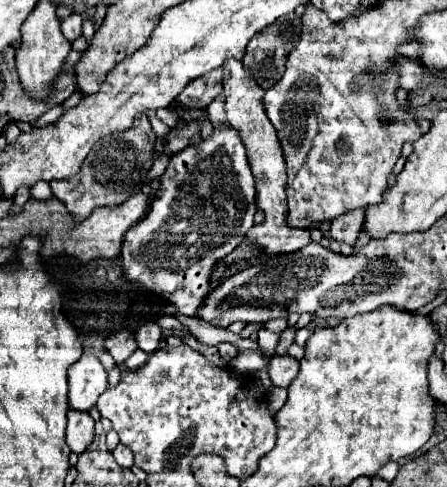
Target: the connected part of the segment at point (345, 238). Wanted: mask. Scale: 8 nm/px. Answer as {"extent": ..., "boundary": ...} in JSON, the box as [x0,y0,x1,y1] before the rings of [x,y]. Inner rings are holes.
{"extent":[328,211,364,245],"boundary":[[[350,211],[350,215],[340,215],[330,225],[328,237],[334,241],[354,245],[354,241],[360,235],[360,229],[362,229],[362,219],[364,219],[364,211]]]}

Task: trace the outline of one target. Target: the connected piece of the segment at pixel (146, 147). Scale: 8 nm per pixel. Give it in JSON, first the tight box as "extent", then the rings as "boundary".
{"extent":[50,113,156,223],"boundary":[[[140,113],[128,131],[102,137],[84,159],[80,173],[68,179],[50,181],[54,197],[66,205],[70,215],[74,215],[74,223],[86,219],[96,207],[124,203],[126,199],[142,191],[142,183],[154,161],[154,143],[156,133],[152,131],[146,113]]]}

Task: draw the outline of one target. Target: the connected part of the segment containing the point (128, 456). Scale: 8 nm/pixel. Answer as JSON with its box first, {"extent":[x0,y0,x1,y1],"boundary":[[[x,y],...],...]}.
{"extent":[112,443,134,467],"boundary":[[[122,443],[112,451],[112,455],[114,455],[114,459],[116,459],[116,463],[118,463],[120,467],[132,467],[132,465],[134,465],[134,455],[132,455],[132,451],[130,451],[126,445],[122,445]]]}

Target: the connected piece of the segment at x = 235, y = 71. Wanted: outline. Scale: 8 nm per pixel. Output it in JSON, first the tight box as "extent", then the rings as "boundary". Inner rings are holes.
{"extent":[224,59,310,255],"boundary":[[[228,59],[224,65],[224,93],[226,93],[226,115],[228,123],[240,131],[240,137],[246,145],[248,163],[252,167],[252,175],[256,181],[256,205],[264,211],[266,219],[262,225],[254,225],[246,239],[254,239],[256,243],[262,243],[266,247],[268,255],[280,255],[280,253],[292,253],[300,247],[310,243],[310,231],[292,229],[286,227],[286,163],[284,155],[276,137],[276,131],[266,115],[264,109],[264,89],[256,83],[254,75],[244,67],[242,61]]]}

